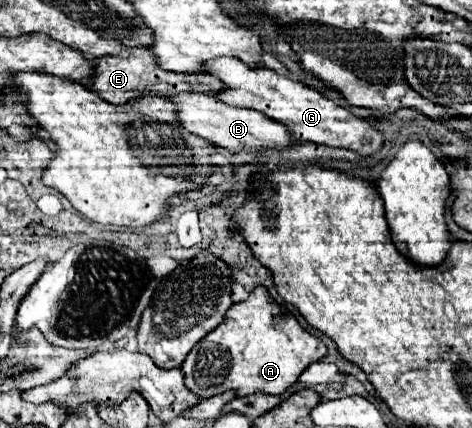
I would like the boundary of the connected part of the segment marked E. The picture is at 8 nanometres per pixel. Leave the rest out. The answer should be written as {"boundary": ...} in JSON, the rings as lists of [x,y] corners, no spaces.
{"boundary":[[[126,49],[118,57],[96,59],[96,71],[94,77],[90,79],[90,89],[94,89],[94,93],[110,101],[112,105],[124,105],[132,99],[146,95],[172,97],[178,93],[218,93],[226,89],[226,85],[218,81],[214,75],[184,75],[184,73],[164,71],[150,49]]]}

